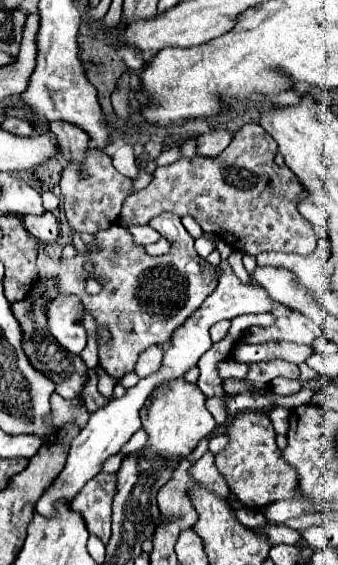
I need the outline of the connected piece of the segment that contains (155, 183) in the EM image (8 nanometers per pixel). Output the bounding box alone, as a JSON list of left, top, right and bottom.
[121,125,317,255]

